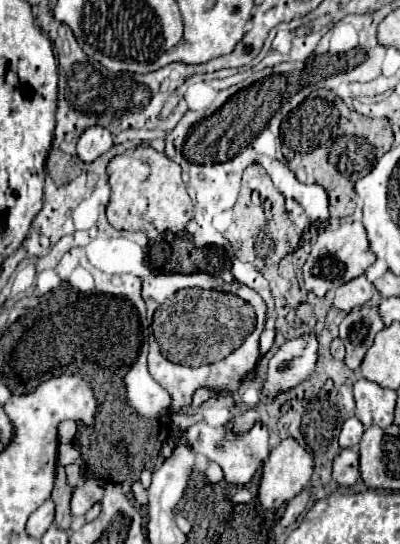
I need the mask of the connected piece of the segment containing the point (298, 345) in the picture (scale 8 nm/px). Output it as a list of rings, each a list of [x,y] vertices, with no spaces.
[[[305,335],[281,345],[269,361],[265,393],[275,395],[279,391],[289,391],[305,381],[315,369],[317,347],[319,345],[313,335]]]

